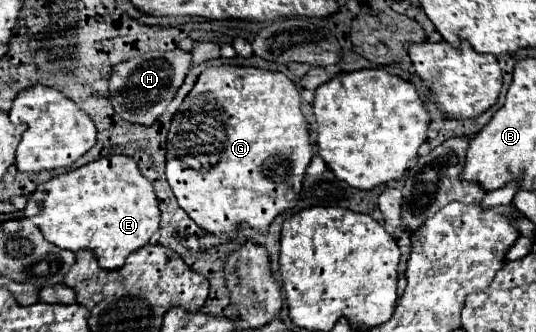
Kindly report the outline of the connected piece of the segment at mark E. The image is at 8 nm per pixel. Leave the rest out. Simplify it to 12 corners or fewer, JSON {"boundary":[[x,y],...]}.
{"boundary":[[134,163],[58,175],[24,215],[60,249],[122,269],[160,211]]}

